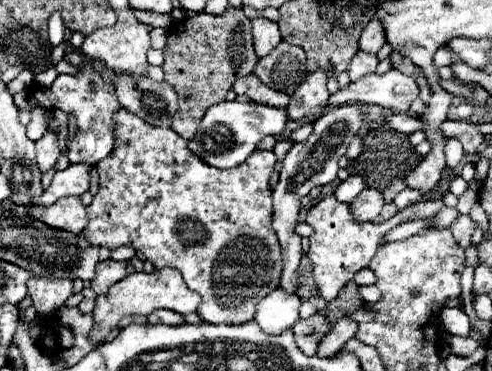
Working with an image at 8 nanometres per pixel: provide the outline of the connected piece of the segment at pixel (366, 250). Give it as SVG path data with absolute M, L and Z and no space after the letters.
M333 195L323 197L317 205L313 205L307 211L307 219L305 219L305 223L313 227L313 235L309 237L309 241L311 241L309 259L313 263L313 279L315 279L319 297L323 297L325 301L335 299L337 293L341 291L341 287L347 281L351 281L359 269L369 267L371 257L375 255L377 247L381 245L383 233L387 233L401 223L433 216L443 207L442 200L420 201L400 210L384 223L357 223L349 211L349 205L339 203Z

